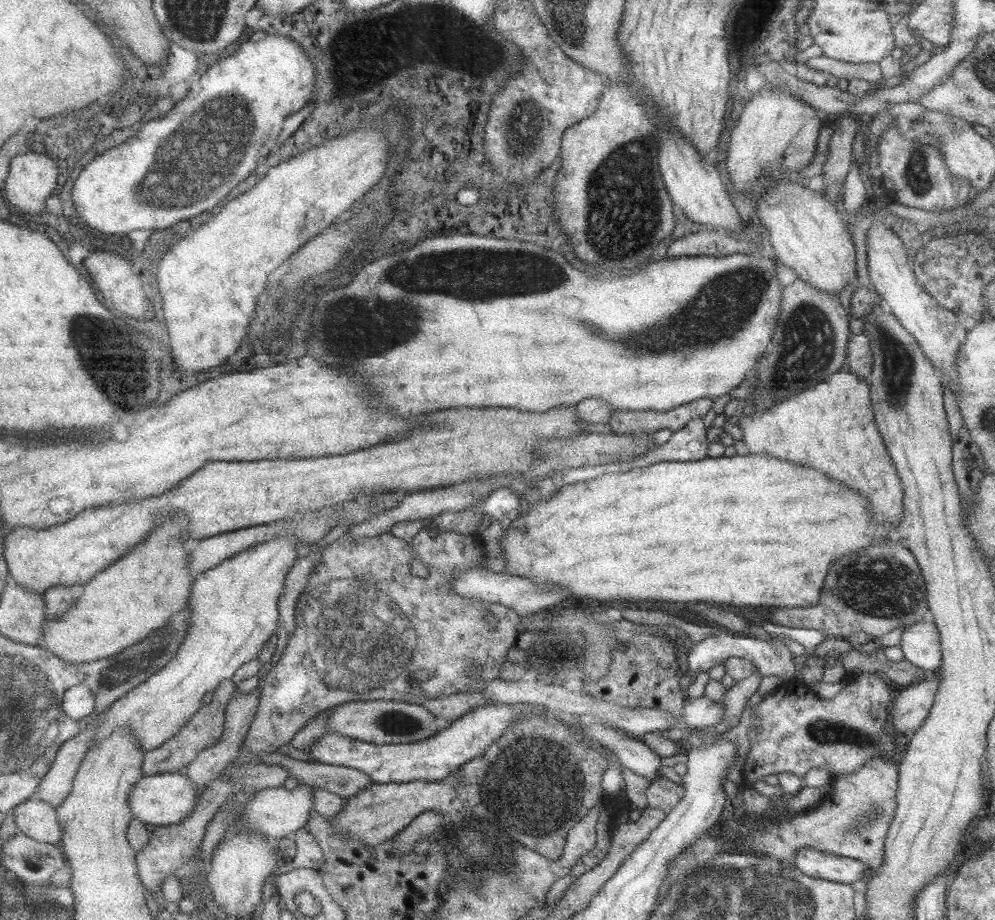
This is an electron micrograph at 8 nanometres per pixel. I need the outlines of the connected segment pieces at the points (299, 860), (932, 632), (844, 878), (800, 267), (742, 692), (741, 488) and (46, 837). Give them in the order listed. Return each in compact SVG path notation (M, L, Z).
M305 827L295 833L297 853L293 858L293 864L289 868L281 868L281 870L287 870L287 872L291 872L296 868L315 868L320 870L324 862L326 862L326 854L317 837L313 836L310 830Z
M919 621L906 627L901 633L897 645L903 652L904 660L908 660L911 665L921 669L923 672L936 673L941 666L941 653L939 653L939 633L934 622Z
M800 848L794 856L794 865L807 876L837 883L850 884L865 876L869 866L857 859L819 852L812 848Z
M785 182L769 186L765 194L757 200L755 208L762 229L773 248L774 259L796 272L804 283L835 293L845 283L856 280L856 249L849 229L836 212L834 204L822 195L795 182Z
M755 672L744 680L735 681L733 686L727 688L727 691L725 691L725 694L722 696L723 708L725 708L723 718L721 718L723 723L729 723L729 726L738 724L741 713L745 706L749 704L749 696L757 690L761 680L762 678L759 677L759 674Z
M767 454L735 455L731 457L718 456L687 462L656 462L644 467L632 468L624 473L603 473L595 478L566 484L559 487L550 499L540 499L535 505L529 505L528 513L522 513L504 530L501 548L504 550L504 560L511 575L524 576L534 580L541 588L556 586L568 588L575 596L594 598L599 601L623 602L633 600L657 600L678 604L680 602L718 603L731 606L768 606L768 607L812 607L819 602L823 576L831 560L859 550L867 544L884 541L888 538L890 526L873 524L871 532L871 516L865 510L868 506L864 496L855 496L856 492L843 488L837 482L823 478L823 474L814 468L791 464Z
M38 797L14 808L14 826L18 830L47 844L60 844L63 829L58 821L57 809Z

